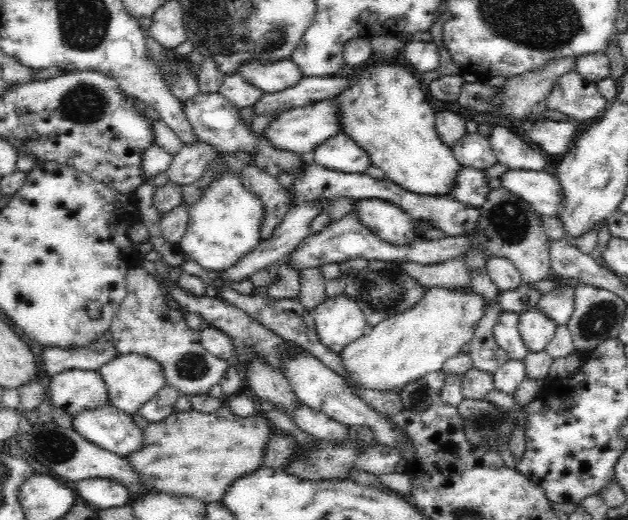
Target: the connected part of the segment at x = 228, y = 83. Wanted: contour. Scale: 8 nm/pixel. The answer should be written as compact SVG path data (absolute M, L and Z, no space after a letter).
M237 73L225 75L218 89L219 94L232 102L237 109L252 107L257 100L265 93L251 83L245 81L245 78Z

